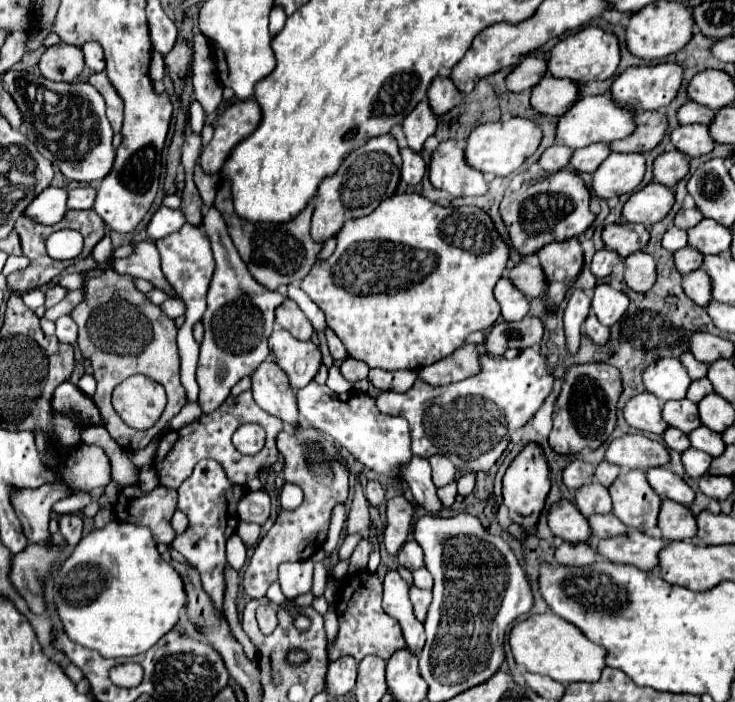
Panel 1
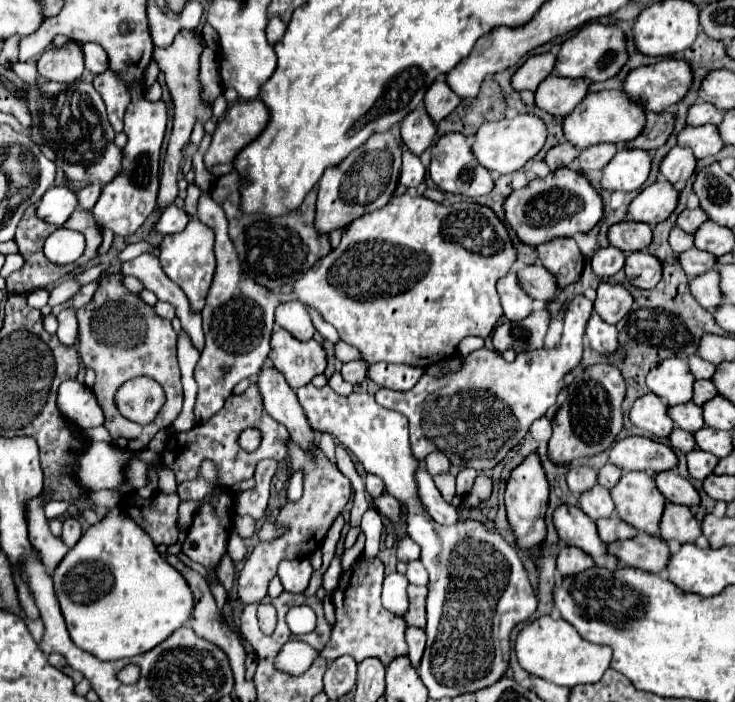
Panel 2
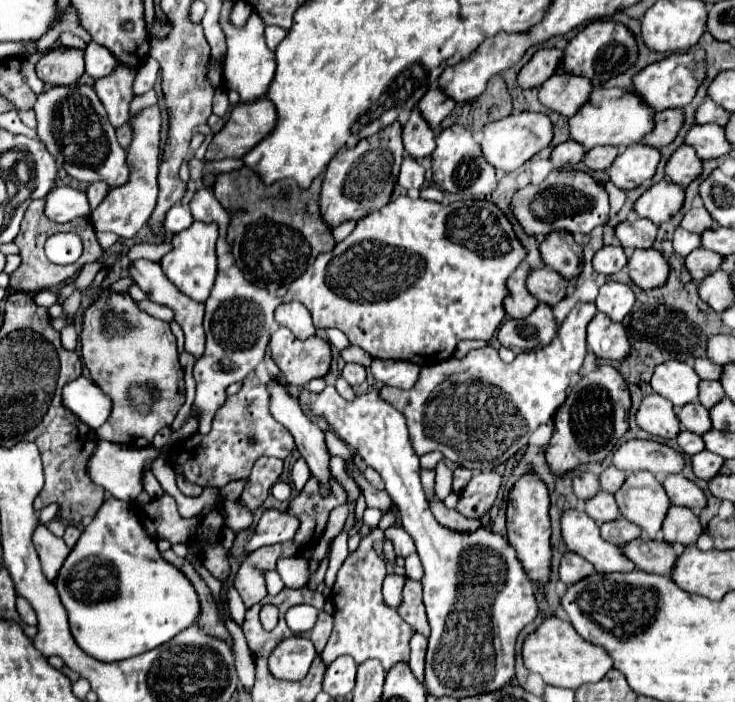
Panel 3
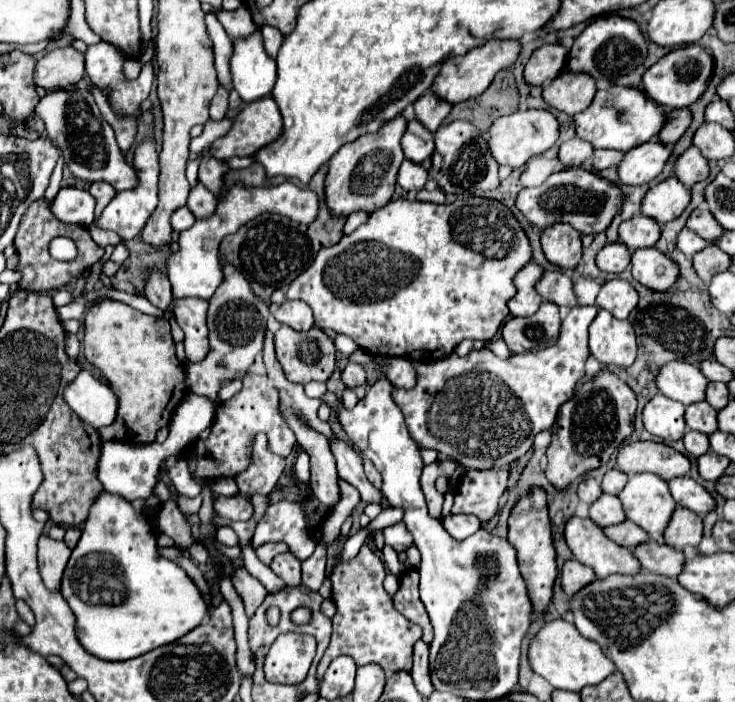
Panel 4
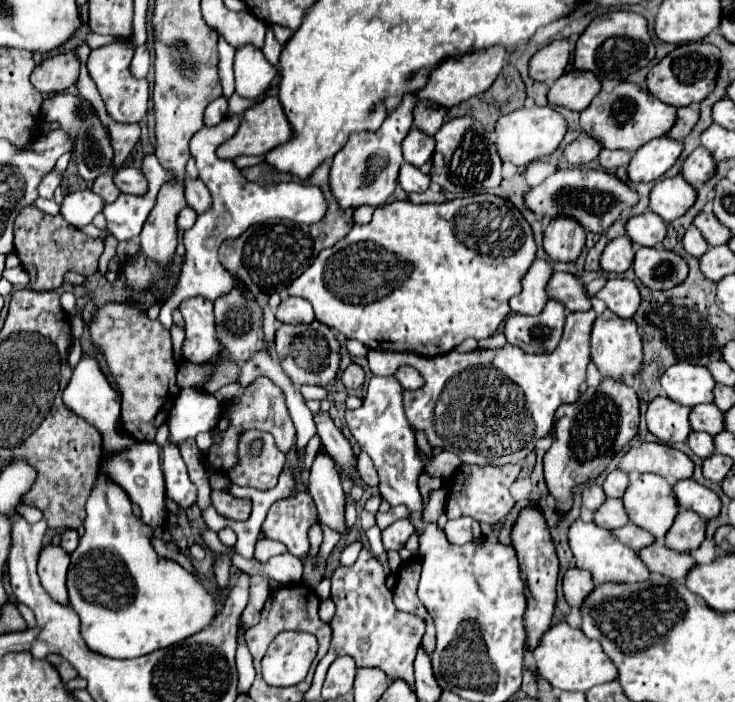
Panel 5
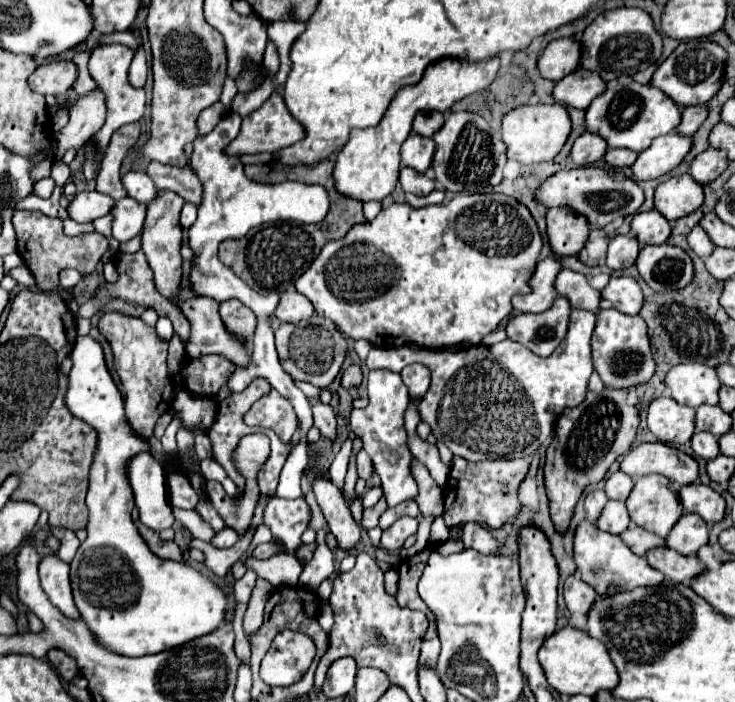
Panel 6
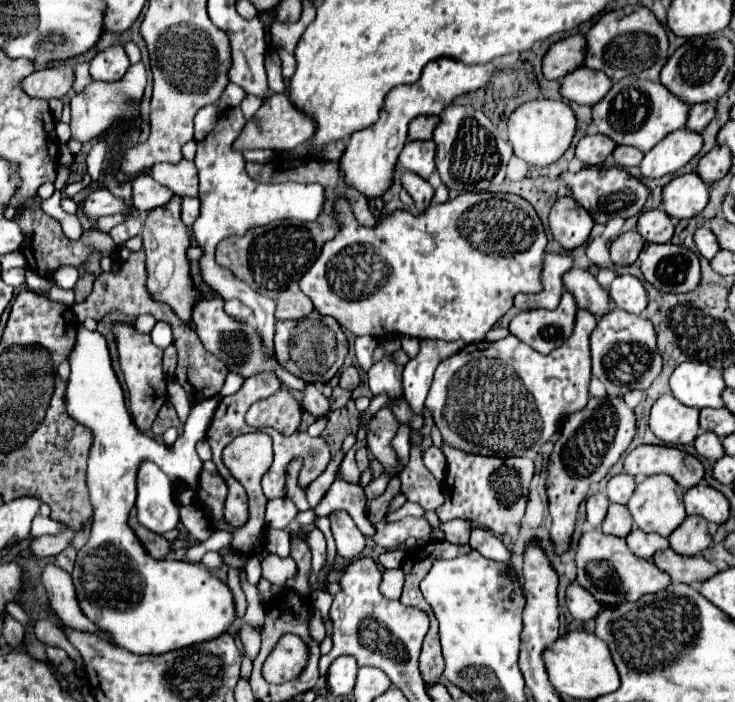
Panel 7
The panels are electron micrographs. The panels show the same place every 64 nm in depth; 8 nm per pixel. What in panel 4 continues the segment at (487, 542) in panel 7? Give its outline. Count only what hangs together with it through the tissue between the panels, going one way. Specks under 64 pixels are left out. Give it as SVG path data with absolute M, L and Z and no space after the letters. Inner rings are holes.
M456 514L456 516L446 516L442 520L446 532L454 538L454 540L466 540L468 536L472 536L474 532L478 532L480 528L480 520L476 520L476 516L466 516L466 514Z

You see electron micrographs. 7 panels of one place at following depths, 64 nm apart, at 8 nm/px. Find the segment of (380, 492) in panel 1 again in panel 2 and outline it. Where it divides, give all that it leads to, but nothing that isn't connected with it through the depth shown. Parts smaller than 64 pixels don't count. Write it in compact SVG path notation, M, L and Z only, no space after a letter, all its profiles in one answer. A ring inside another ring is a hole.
M368 474L366 476L366 490L370 496L380 496L380 492L384 492L384 482L376 474Z

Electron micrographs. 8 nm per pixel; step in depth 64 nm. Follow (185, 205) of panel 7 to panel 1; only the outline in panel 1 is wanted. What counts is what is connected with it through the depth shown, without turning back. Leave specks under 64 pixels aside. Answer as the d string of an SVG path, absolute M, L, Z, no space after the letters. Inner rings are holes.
M162 206L162 208L152 216L152 220L150 220L150 224L148 224L148 234L150 234L150 238L158 240L158 238L162 238L162 236L168 236L168 234L180 230L184 222L186 222L186 218L184 218L184 214L180 212L180 208L174 210L174 208Z

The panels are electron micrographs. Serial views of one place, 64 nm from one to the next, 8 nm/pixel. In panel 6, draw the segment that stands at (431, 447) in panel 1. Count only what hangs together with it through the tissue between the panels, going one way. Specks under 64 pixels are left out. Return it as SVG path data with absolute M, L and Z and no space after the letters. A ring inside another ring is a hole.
M572 310L568 336L560 346L548 356L540 358L522 344L506 338L494 346L468 346L462 350L432 352L422 348L420 352L400 346L400 348L372 348L366 359L369 370L388 369L399 373L408 364L422 362L432 370L432 384L420 402L420 418L430 424L432 434L452 450L454 456L466 460L510 460L510 458L530 458L542 442L552 434L554 422L566 408L576 408L586 400L586 386L592 374L590 358L590 336L596 324L596 316L588 310Z

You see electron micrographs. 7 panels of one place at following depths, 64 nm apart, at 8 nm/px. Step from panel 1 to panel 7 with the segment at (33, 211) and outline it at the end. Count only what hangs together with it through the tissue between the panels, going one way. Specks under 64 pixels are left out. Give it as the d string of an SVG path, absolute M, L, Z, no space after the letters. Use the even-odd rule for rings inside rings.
M106 188L102 190L94 190L86 200L84 200L84 212L86 216L92 218L100 218L100 216L108 216L108 214L116 214L116 212L130 212L130 206L126 200L112 196Z

